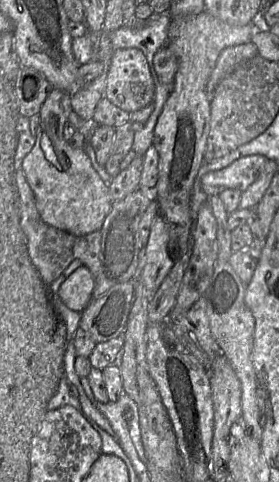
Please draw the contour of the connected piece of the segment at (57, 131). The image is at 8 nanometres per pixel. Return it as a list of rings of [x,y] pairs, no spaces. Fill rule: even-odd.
[[[53,88],[39,113],[42,132],[37,135],[33,149],[24,157],[22,170],[34,192],[37,210],[44,222],[73,235],[82,236],[101,230],[111,211],[109,184],[92,165],[84,149],[73,148],[64,138],[66,122],[72,123],[86,138],[97,124],[79,117],[71,107],[71,94]]]

